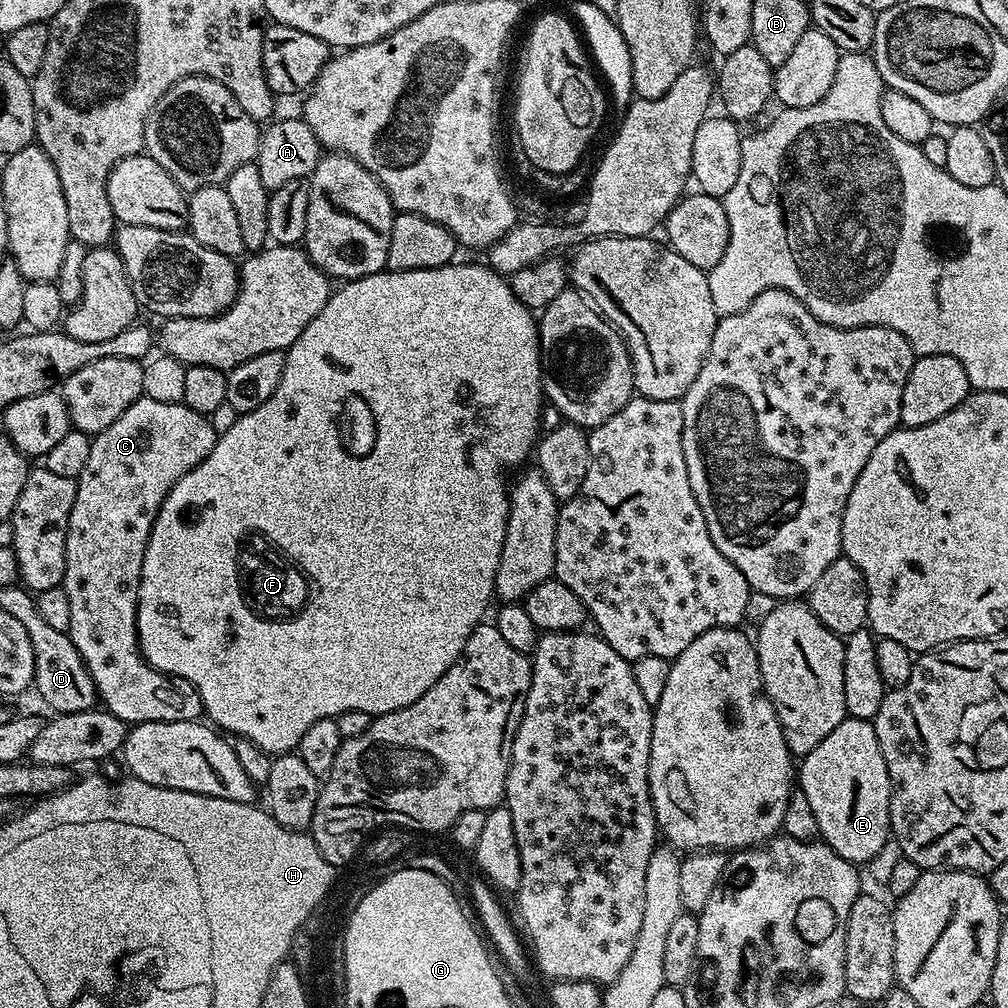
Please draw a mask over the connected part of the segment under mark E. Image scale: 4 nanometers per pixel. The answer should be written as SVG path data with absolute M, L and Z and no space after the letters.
M845 718L841 724L834 726L810 754L806 754L798 764L798 788L806 794L818 818L819 839L829 844L838 855L857 866L863 866L872 860L887 844L890 844L892 823L890 822L890 774L886 770L886 758L878 746L878 734L875 723L866 720Z

